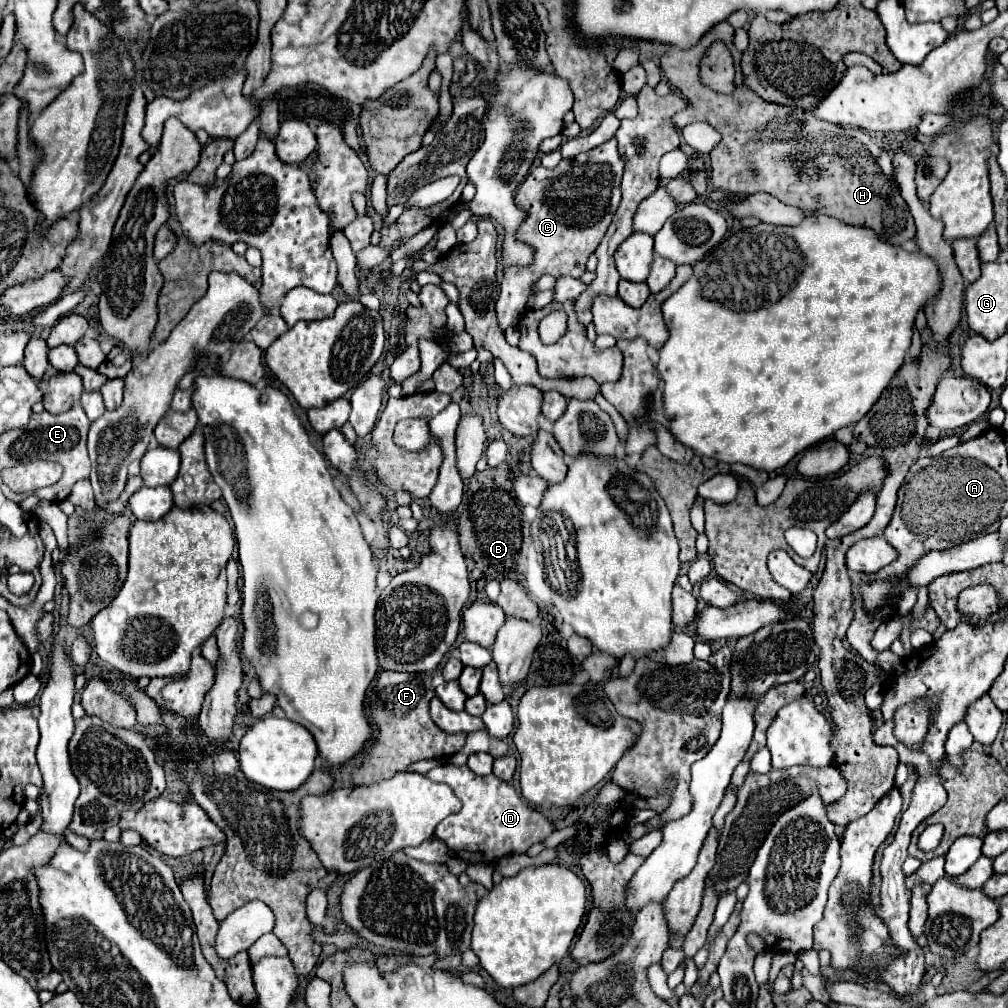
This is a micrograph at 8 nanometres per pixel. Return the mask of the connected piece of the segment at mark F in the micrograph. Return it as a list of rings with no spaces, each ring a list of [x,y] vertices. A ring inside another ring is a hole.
[[[386,670],[380,672],[364,700],[368,722],[374,730],[374,736],[366,750],[364,762],[358,766],[358,772],[352,774],[352,782],[356,786],[368,786],[386,780],[396,772],[404,772],[412,762],[418,760],[450,758],[464,746],[464,734],[444,734],[438,726],[434,726],[428,708],[434,696],[436,694],[428,674],[406,674]]]

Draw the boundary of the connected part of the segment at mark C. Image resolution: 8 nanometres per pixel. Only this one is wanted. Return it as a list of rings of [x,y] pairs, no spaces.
[[[610,138],[608,142],[582,152],[572,160],[562,160],[552,170],[544,166],[536,166],[530,170],[528,178],[516,192],[516,206],[526,214],[518,230],[518,238],[534,246],[536,256],[534,262],[526,268],[504,270],[500,296],[496,300],[496,318],[502,332],[518,324],[518,320],[526,312],[530,288],[540,276],[552,274],[556,278],[580,278],[584,274],[588,256],[604,238],[618,208],[622,174],[624,160],[618,154],[616,138]]]

